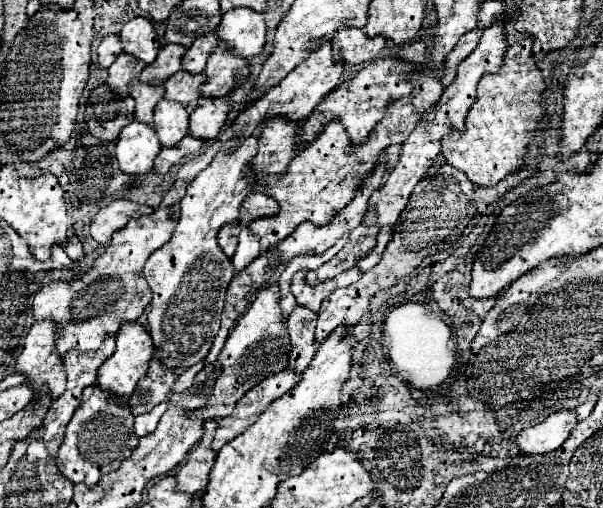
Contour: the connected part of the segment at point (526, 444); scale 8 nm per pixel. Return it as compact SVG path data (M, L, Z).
M574 411L554 413L540 425L522 429L516 437L516 447L520 449L520 455L550 453L566 441L566 437L576 427L576 423L578 419Z

